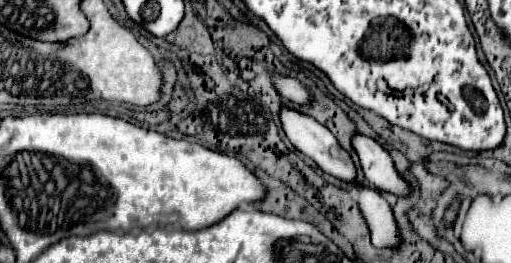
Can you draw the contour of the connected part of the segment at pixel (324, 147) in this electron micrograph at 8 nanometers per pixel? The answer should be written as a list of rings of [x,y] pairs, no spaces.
[[[282,109],[280,119],[282,119],[284,133],[286,133],[286,137],[292,141],[292,145],[294,145],[298,151],[306,153],[310,159],[314,159],[316,165],[318,165],[324,173],[328,173],[328,175],[332,175],[332,177],[336,177],[336,179],[342,179],[342,181],[346,181],[346,183],[356,183],[356,167],[354,167],[354,161],[350,159],[348,151],[344,151],[344,149],[338,145],[336,137],[334,137],[324,125],[320,125],[320,123],[314,121],[312,117],[304,115],[304,113],[298,113],[298,111],[292,111],[292,109]]]

